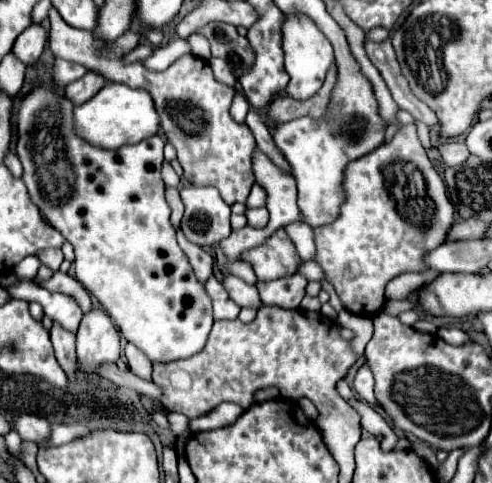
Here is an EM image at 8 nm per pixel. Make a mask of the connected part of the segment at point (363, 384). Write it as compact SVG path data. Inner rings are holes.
M363 365L363 367L357 371L353 387L355 387L357 395L359 395L363 401L367 401L367 403L373 405L373 407L379 407L379 403L377 403L377 399L375 399L375 393L373 393L373 373L369 371L367 365Z

